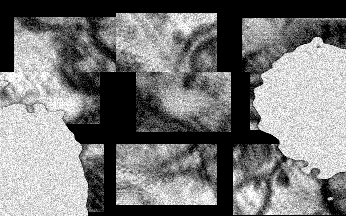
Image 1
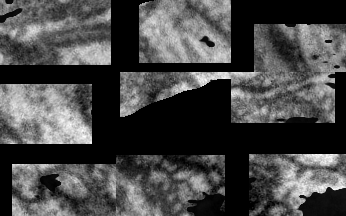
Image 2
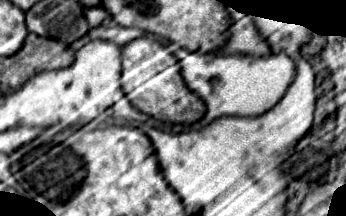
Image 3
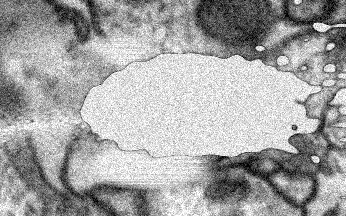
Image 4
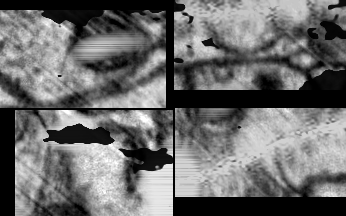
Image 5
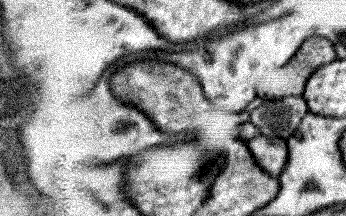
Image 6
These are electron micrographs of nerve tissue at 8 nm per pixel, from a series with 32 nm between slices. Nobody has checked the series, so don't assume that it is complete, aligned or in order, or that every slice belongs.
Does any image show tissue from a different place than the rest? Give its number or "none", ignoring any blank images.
2

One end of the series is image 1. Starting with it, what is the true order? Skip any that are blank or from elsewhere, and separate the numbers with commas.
1, 5, 6, 4, 3

